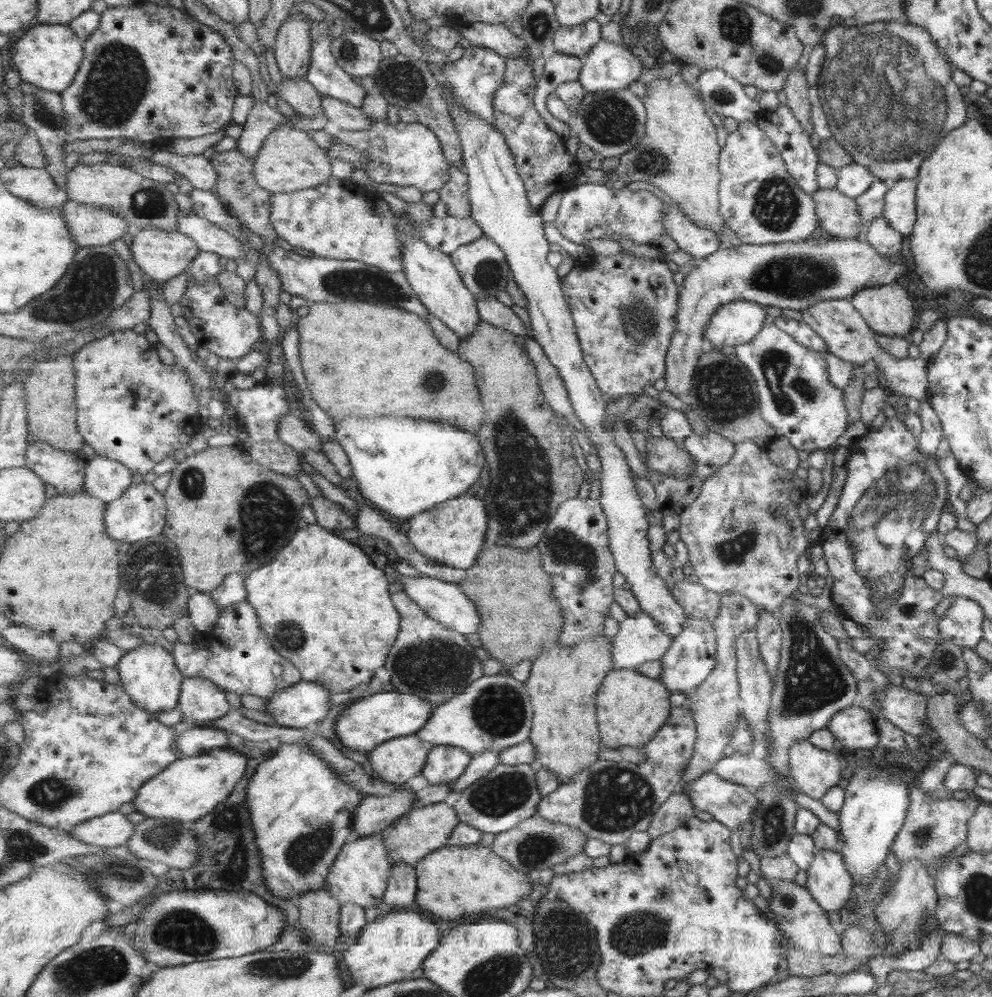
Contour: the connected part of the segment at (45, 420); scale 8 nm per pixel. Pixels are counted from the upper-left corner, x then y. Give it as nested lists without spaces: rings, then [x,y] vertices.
[[[76,353],[59,355],[54,360],[37,363],[26,388],[29,432],[37,439],[69,452],[81,452],[86,440],[78,424],[79,408],[76,403]]]

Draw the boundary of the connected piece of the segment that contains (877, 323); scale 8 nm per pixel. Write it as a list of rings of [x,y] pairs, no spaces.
[[[896,281],[854,292],[849,301],[877,334],[908,338],[917,317],[910,295]]]

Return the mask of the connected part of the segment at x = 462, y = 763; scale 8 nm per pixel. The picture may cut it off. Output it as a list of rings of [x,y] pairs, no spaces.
[[[445,744],[433,746],[421,774],[431,785],[451,783],[465,774],[473,757],[464,748]]]

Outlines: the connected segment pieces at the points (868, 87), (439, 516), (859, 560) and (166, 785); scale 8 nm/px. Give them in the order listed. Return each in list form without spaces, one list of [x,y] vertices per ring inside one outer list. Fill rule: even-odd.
[[[878,21],[861,26],[834,26],[824,31],[821,46],[825,48],[826,55],[822,63],[822,70],[817,82],[817,89],[820,91],[824,109],[826,109],[827,118],[830,126],[830,137],[835,140],[851,156],[854,163],[865,167],[875,179],[883,182],[892,183],[897,180],[907,179],[915,180],[918,176],[918,168],[923,160],[929,156],[930,152],[937,147],[937,144],[945,136],[959,128],[965,121],[965,106],[962,100],[963,89],[958,87],[951,80],[950,70],[952,67],[948,60],[938,51],[934,45],[931,35],[925,32],[924,28],[907,22],[903,24]]]
[[[465,494],[459,498],[438,504],[434,509],[423,511],[420,515],[414,516],[408,521],[410,527],[406,534],[415,545],[415,548],[425,556],[436,560],[439,564],[467,570],[477,562],[481,552],[487,546],[485,544],[489,528],[489,514],[487,512],[488,507],[483,504],[483,500],[471,498],[471,496]]]
[[[901,416],[886,418],[878,430],[867,430],[864,435],[856,438],[847,449],[849,450],[849,457],[846,465],[844,465],[846,477],[842,486],[842,491],[833,512],[829,515],[826,525],[822,529],[823,533],[821,533],[817,539],[817,542],[822,548],[827,570],[829,570],[829,576],[832,578],[830,591],[831,603],[845,618],[853,621],[857,627],[861,627],[861,629],[867,631],[867,633],[883,641],[879,645],[881,652],[879,652],[879,658],[877,658],[876,670],[896,681],[905,676],[917,676],[917,680],[922,682],[925,688],[929,689],[929,678],[924,676],[924,668],[925,665],[929,664],[931,652],[935,651],[935,646],[939,642],[938,620],[933,616],[934,613],[932,611],[935,605],[939,603],[939,600],[941,600],[941,594],[927,587],[923,578],[914,577],[909,571],[909,568],[911,565],[910,560],[913,560],[913,556],[917,556],[918,551],[923,549],[928,534],[932,533],[937,528],[937,519],[942,512],[941,510],[943,510],[943,505],[947,498],[945,479],[941,474],[938,464],[936,464],[936,460],[934,460],[934,455],[921,454],[918,451],[916,437],[905,428]]]
[[[230,747],[181,758],[172,762],[160,775],[144,782],[133,801],[134,808],[148,818],[179,820],[189,824],[208,815],[233,794],[241,776],[247,772],[247,764],[249,760]]]

